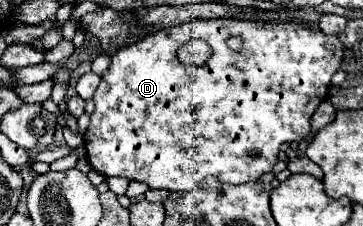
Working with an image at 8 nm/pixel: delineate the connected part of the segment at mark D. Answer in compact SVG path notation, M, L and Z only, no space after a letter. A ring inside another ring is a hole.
M194 19L182 25L174 25L174 27L166 27L130 47L124 47L120 51L116 51L112 55L112 65L104 71L102 75L102 83L94 93L94 113L90 115L90 125L84 133L84 147L86 147L86 157L90 161L90 165L102 173L104 177L126 177L126 179L134 179L134 181L144 181L148 183L152 189L166 189L166 191L192 191L196 189L204 177L214 175L220 181L226 183L248 183L248 181L258 181L264 173L272 171L272 167L278 161L278 149L282 143L288 141L302 141L308 133L310 133L310 117L314 115L314 111L318 109L318 105L328 97L328 89L330 89L330 77L340 69L344 59L344 45L340 43L340 39L332 39L332 35L324 35L322 31L314 31L308 25L302 23L282 23L282 25L258 25L252 21L234 21L234 19ZM232 35L240 35L244 39L244 47L242 51L232 51L226 45L226 39ZM190 39L202 39L210 45L212 49L212 57L208 59L208 63L204 63L202 67L186 67L180 65L176 51L180 49L180 45L188 43ZM250 151L258 151L258 157L252 157Z

